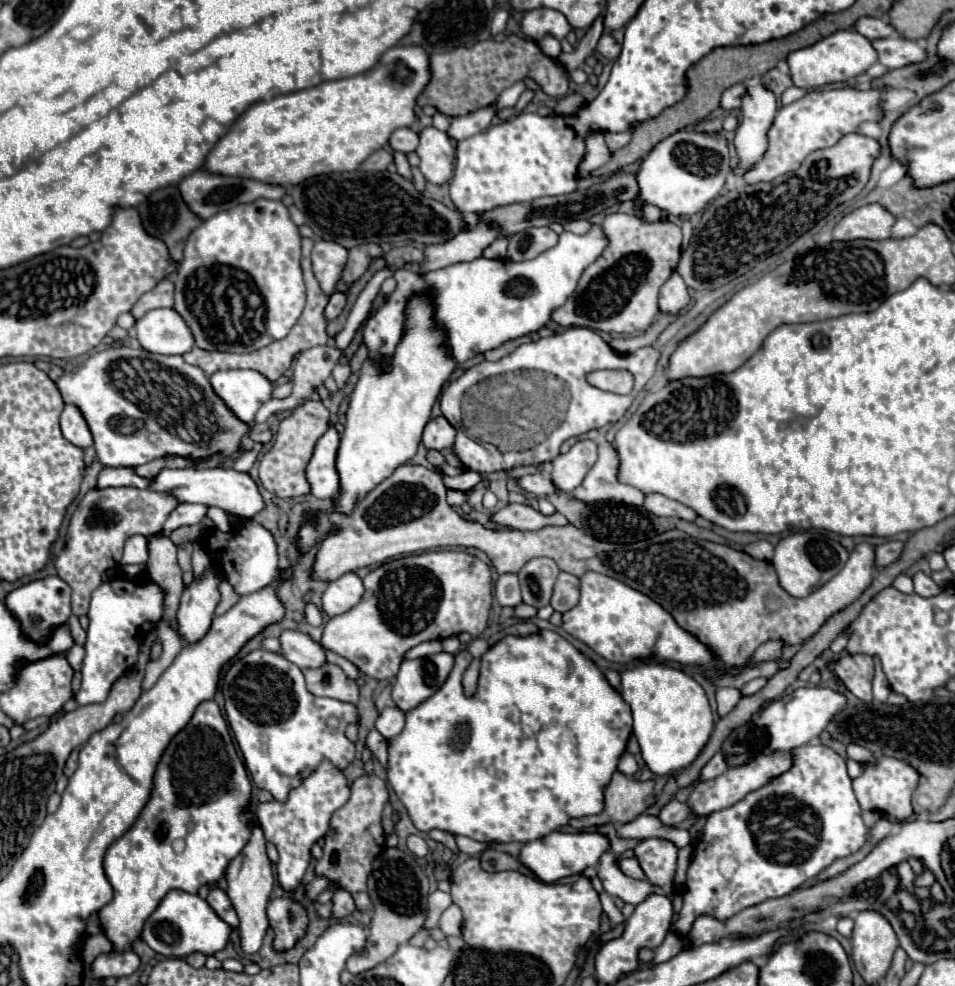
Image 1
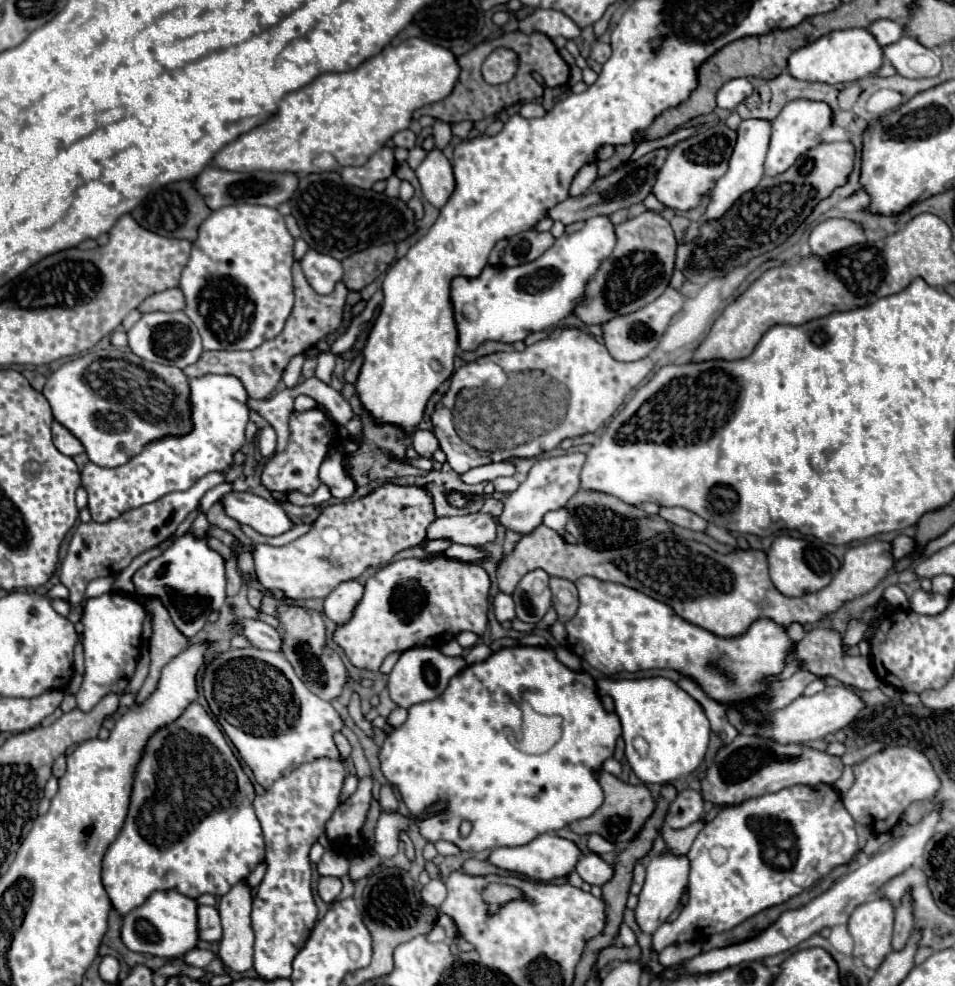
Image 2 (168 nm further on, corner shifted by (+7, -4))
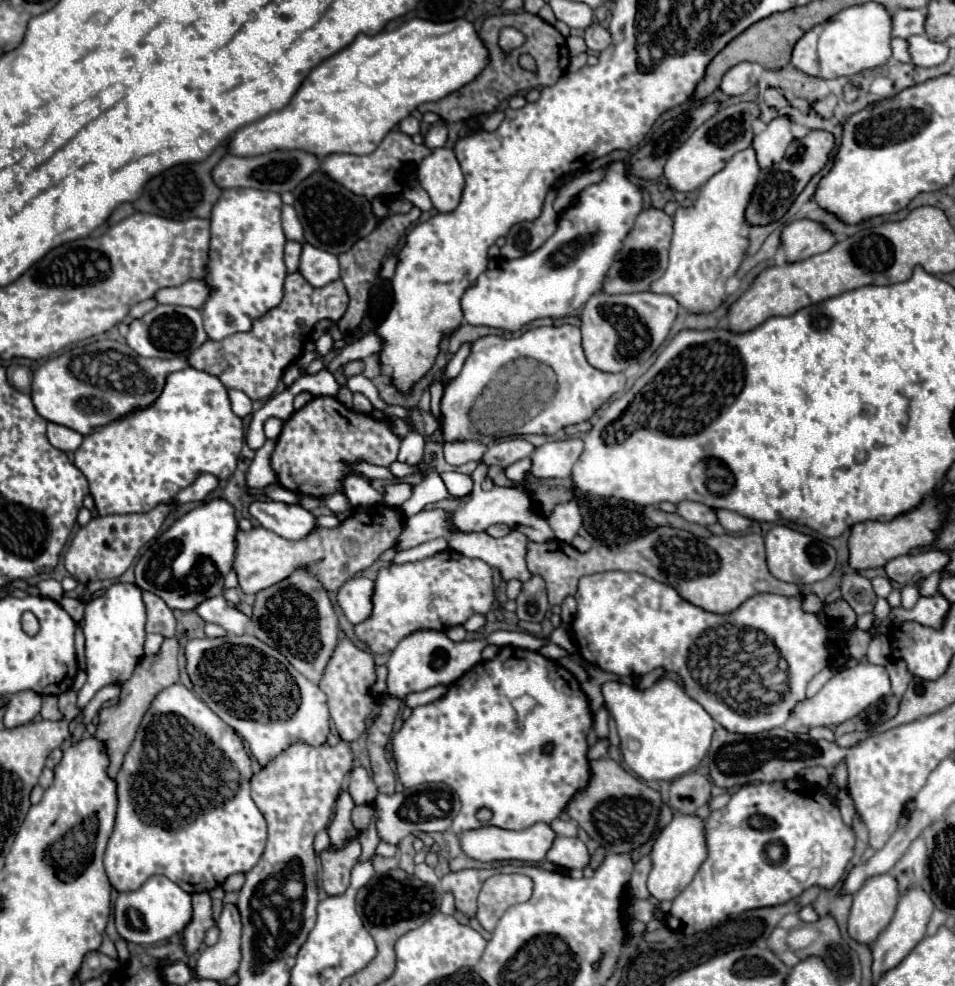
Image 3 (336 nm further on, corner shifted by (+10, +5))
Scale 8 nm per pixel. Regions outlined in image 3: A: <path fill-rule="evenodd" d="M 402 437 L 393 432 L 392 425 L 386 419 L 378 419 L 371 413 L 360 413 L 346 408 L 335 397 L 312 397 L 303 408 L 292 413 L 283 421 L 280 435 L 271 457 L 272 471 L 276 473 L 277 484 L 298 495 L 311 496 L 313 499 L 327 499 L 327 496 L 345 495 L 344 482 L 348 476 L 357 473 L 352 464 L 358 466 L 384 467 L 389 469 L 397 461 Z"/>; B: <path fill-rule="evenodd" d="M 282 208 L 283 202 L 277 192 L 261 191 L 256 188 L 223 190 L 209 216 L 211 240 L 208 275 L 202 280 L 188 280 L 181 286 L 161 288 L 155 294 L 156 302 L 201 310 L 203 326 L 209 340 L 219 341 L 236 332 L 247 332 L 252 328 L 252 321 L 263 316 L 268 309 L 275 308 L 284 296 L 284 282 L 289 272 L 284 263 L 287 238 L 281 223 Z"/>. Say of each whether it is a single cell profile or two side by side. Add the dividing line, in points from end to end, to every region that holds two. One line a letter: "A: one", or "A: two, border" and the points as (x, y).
A: one
B: two, border (204, 279), (211, 290), (201, 311)

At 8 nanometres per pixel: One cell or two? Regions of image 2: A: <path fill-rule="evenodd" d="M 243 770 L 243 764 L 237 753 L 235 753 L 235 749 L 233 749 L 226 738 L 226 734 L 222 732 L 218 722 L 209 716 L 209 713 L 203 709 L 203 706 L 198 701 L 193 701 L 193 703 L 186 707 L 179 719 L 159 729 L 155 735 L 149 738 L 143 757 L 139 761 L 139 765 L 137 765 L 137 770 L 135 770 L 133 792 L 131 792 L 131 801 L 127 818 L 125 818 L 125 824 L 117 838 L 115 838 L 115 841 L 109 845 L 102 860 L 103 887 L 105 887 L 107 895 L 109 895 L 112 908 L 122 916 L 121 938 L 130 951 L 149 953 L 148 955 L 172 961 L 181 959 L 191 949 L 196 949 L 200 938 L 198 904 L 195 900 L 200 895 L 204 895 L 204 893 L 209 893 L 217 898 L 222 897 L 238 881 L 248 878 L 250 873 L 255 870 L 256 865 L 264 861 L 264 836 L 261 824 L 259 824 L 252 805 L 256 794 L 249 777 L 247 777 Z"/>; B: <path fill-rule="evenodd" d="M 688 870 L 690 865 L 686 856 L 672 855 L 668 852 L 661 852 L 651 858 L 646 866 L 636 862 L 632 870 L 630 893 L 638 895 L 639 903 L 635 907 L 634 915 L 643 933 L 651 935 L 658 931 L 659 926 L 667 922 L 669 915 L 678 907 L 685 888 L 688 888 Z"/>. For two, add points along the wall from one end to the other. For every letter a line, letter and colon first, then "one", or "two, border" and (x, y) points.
A: two, border (194, 900), (173, 889), (159, 889), (155, 890), (139, 906), (133, 908), (122, 917)
B: two, border (646, 866), (644, 881), (638, 894)

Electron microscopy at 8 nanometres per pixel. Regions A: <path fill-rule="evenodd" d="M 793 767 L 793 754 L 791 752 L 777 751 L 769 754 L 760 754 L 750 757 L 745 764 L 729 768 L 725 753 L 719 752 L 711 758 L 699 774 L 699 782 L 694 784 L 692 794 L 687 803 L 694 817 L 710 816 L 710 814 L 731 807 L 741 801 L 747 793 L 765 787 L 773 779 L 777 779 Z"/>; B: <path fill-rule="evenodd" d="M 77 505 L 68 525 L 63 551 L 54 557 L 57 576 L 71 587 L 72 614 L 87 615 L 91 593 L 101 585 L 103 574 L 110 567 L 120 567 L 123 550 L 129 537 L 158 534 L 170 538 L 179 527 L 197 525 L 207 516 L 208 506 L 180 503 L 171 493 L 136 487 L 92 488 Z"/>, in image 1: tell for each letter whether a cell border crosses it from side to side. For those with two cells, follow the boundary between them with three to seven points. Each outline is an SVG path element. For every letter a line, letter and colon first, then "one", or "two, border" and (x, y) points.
A: two, border (728, 767), (713, 778), (699, 780)
B: two, border (180, 503), (167, 516), (158, 533)

